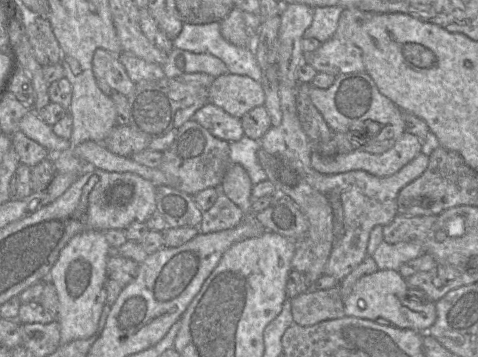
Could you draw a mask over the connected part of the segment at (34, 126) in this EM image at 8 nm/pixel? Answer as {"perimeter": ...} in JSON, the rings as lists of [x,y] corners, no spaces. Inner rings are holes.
{"perimeter":[[[30,110],[21,118],[18,130],[46,148],[50,154],[60,153],[71,146],[69,140],[57,136],[52,126],[42,121],[35,110]]]}

